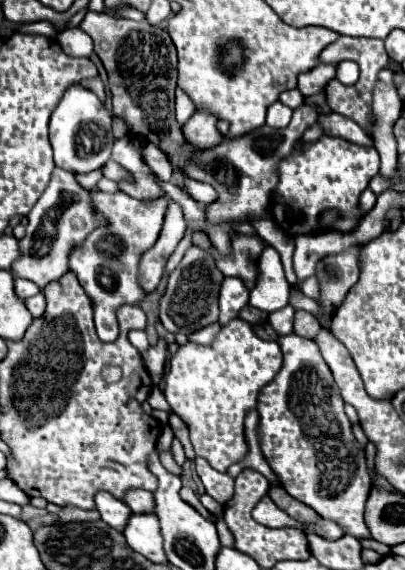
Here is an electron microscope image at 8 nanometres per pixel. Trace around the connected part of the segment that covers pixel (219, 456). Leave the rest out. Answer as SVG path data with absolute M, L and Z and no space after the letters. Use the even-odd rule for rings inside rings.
M236 317L224 325L218 337L210 345L186 343L170 361L170 371L166 373L164 395L172 411L186 423L192 447L198 457L204 457L216 471L225 472L227 468L240 463L248 455L248 443L244 439L244 417L250 409L258 405L258 393L268 385L282 367L282 351L278 341L264 341L256 335L254 325Z

